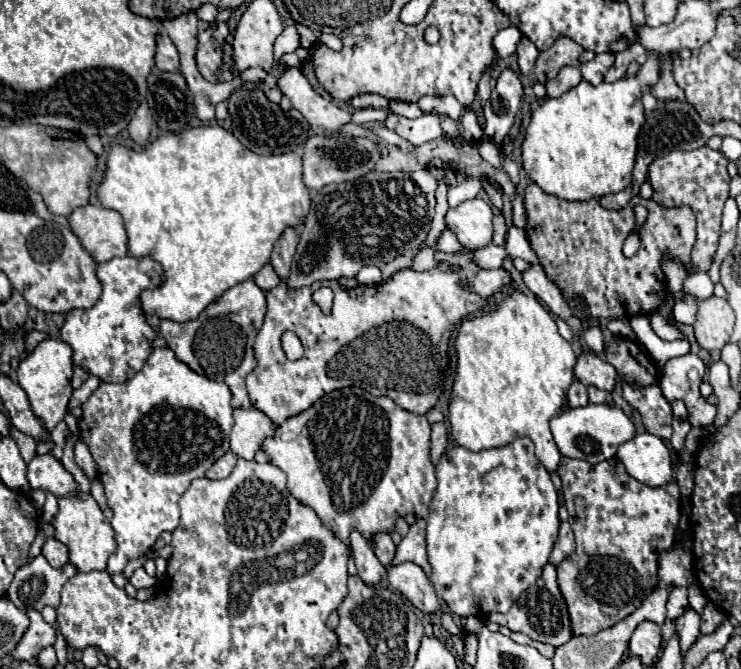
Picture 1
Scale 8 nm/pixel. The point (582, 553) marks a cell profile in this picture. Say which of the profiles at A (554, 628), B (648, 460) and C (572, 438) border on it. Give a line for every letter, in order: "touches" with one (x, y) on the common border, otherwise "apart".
A: touches (564, 601)
B: touches (638, 479)
C: touches (588, 461)

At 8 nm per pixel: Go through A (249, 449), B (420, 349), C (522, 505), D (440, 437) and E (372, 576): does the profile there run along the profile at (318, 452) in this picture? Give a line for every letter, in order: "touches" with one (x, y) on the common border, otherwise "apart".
A: touches (268, 437)
B: touches (358, 387)
C: touches (434, 490)
D: touches (429, 446)
E: touches (359, 532)

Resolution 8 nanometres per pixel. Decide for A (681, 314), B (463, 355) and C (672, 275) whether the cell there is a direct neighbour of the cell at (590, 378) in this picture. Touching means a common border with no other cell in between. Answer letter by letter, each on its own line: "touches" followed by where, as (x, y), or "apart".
A: apart
B: touches (573, 367)
C: apart

